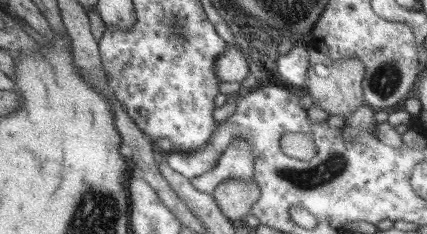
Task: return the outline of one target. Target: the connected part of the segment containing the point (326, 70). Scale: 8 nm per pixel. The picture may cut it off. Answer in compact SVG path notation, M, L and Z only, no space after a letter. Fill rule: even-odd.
M307 44L309 67L307 88L307 103L316 105L328 112L328 116L342 115L345 118L351 116L359 106L365 105L362 80L366 67L358 57L350 57L344 60L332 61L328 55L316 48L316 44Z

